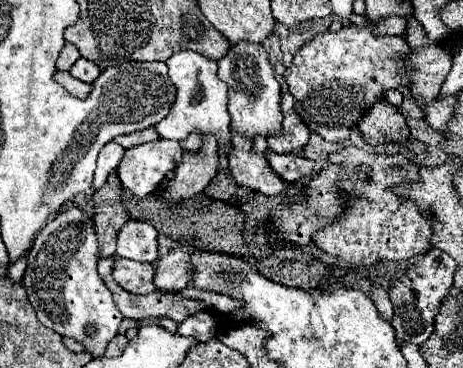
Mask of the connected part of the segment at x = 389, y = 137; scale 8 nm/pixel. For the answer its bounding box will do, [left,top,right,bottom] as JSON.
[358,99,426,155]

